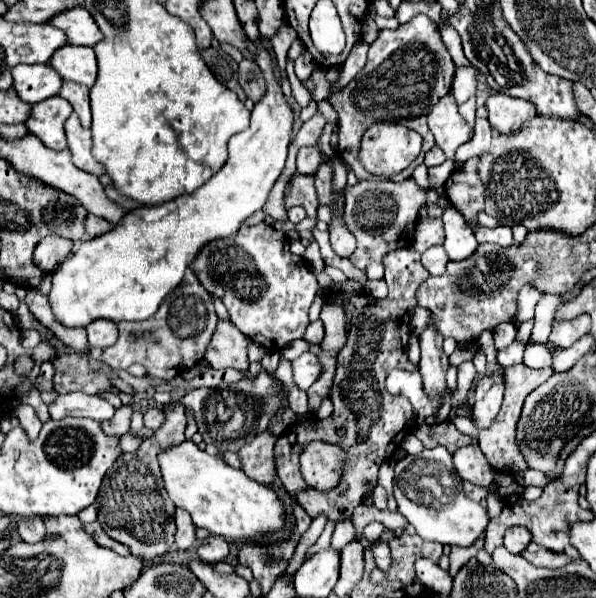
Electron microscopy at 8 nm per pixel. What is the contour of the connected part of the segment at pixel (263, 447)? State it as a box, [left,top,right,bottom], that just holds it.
[237,429,277,485]

